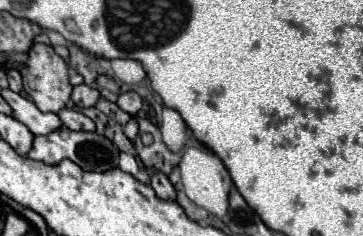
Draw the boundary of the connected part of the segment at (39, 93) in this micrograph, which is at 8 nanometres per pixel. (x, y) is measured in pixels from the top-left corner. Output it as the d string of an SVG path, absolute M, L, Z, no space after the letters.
M35 43L29 51L29 59L19 67L23 77L23 89L33 99L39 111L59 113L67 107L71 97L71 83L67 63L53 51L53 47Z

